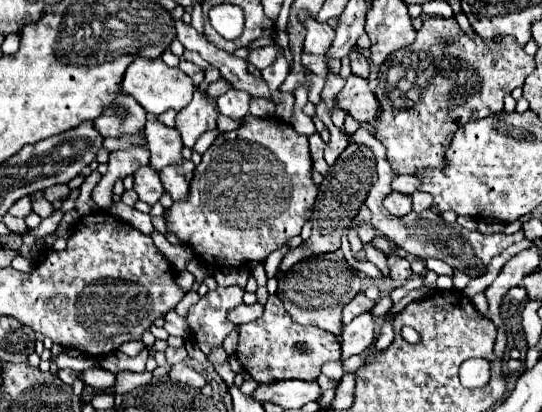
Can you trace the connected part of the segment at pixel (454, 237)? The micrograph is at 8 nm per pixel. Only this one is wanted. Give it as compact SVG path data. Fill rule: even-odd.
M360 127L352 136L353 140L360 145L369 146L372 148L377 161L377 173L379 175L375 186L371 188L369 196L367 196L367 206L371 210L371 218L373 218L373 226L387 236L389 240L393 240L399 248L403 248L407 254L413 254L419 260L427 260L427 258L437 258L447 262L451 268L457 266L457 270L465 270L465 274L469 274L469 278L477 276L477 270L481 266L489 266L491 258L501 254L507 246L511 246L513 242L523 240L523 230L515 232L515 234L493 234L493 236L485 236L481 232L471 232L465 230L459 224L447 224L441 216L433 214L431 210L423 210L423 212L411 212L407 216L393 216L383 208L383 193L390 193L391 182L395 176L390 163L386 158L386 149L369 131ZM473 270L473 272L471 272Z

